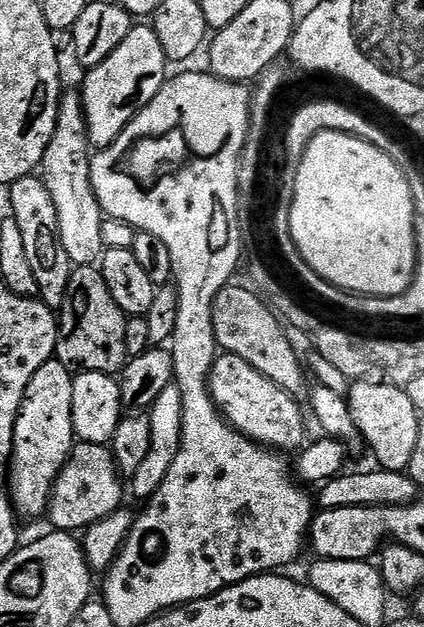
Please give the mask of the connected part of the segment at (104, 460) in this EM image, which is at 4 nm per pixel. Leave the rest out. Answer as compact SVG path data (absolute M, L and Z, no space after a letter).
M80 441L73 445L72 453L64 469L56 477L56 484L52 486L52 497L48 500L47 520L52 520L51 528L56 531L83 531L95 521L109 517L111 513L121 508L120 501L126 497L126 489L122 486L116 460L112 458L112 451L108 445L95 445Z

